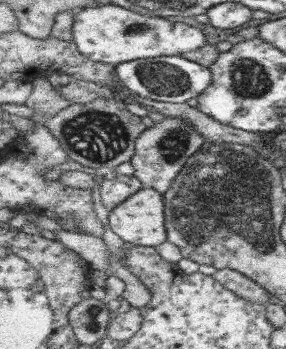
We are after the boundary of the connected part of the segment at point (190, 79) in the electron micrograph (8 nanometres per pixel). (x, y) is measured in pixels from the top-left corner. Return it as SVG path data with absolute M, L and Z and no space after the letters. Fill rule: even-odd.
M157 56L137 58L116 66L116 74L122 84L141 97L159 102L183 103L198 98L213 82L213 71L197 62L181 56Z

